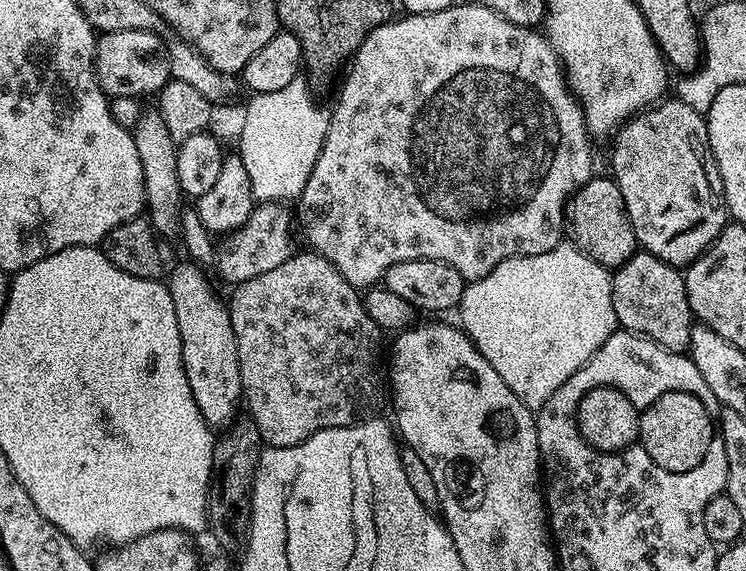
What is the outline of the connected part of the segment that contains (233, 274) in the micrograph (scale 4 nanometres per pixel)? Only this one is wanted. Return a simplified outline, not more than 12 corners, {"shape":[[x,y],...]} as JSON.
{"shape":[[257,203],[218,248],[218,269],[235,286],[294,254],[294,216]]}

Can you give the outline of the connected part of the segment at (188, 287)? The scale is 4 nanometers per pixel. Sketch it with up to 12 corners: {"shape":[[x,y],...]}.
{"shape":[[193,262],[167,277],[190,394],[213,430],[241,407],[228,305]]}

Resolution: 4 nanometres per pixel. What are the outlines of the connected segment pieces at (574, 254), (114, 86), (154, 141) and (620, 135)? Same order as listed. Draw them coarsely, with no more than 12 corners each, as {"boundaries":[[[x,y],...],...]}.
{"boundaries":[[[575,250],[465,287],[463,331],[531,409],[614,331]],[[146,30],[96,37],[96,81],[109,98],[159,93],[172,71]],[[158,110],[131,129],[147,219],[161,237],[180,226],[178,142]],[[625,120],[612,172],[637,245],[687,266],[729,223],[708,122]]]}

